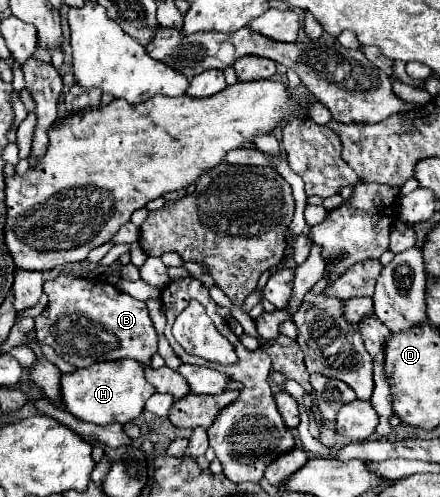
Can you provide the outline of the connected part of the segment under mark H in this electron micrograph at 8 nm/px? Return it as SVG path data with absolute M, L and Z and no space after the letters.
M133 359L101 361L73 373L61 375L61 403L67 413L81 421L105 425L105 423L127 423L141 415L145 401L155 393L143 377L143 369Z

